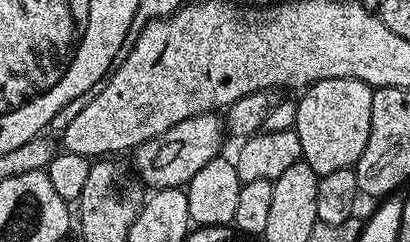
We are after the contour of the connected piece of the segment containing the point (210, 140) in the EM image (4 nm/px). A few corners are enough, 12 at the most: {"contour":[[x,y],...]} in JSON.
{"contour":[[217,115],[184,118],[133,149],[150,190],[182,188],[219,159]]}

